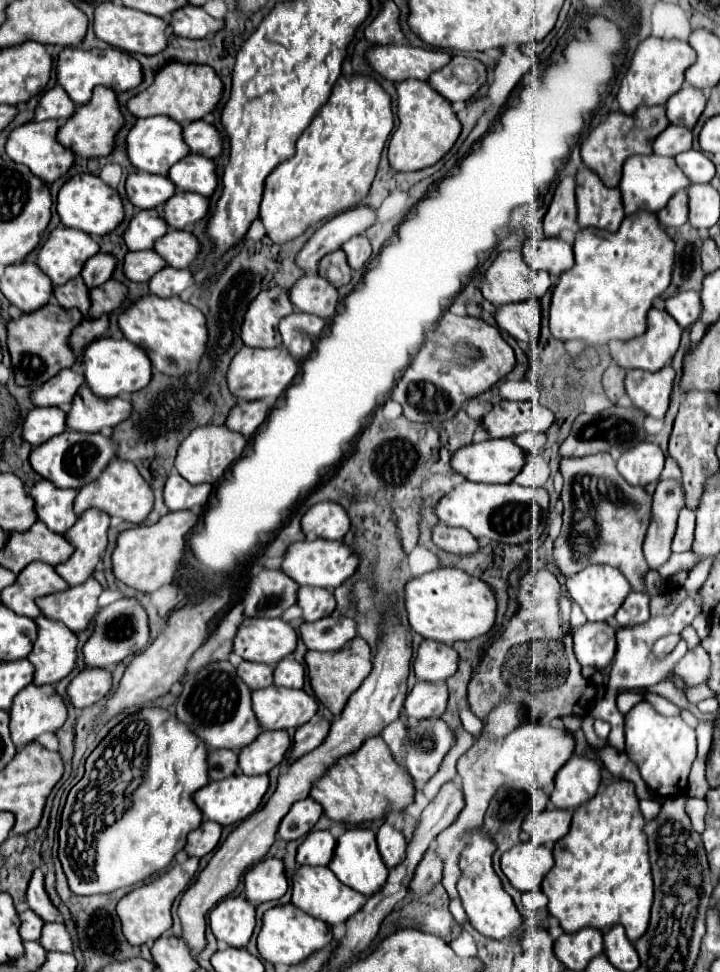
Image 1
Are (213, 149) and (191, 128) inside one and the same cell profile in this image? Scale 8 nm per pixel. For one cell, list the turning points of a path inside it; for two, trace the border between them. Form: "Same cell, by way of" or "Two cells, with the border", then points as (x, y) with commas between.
Same cell, by way of (214, 147), (207, 134)

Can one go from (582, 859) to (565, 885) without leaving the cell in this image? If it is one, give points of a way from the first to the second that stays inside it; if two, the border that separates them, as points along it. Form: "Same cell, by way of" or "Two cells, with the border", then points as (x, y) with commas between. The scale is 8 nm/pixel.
Same cell, by way of (575, 872)

